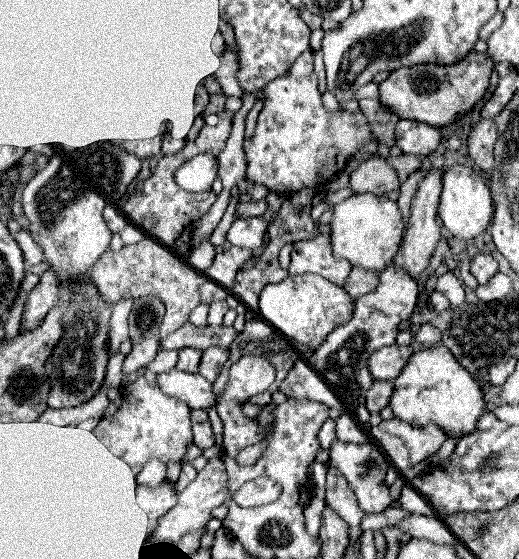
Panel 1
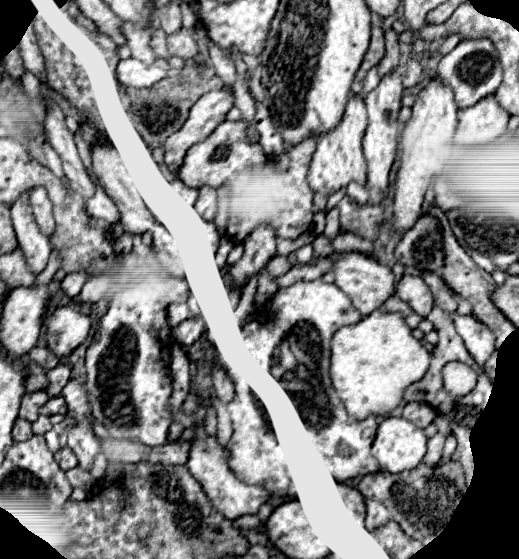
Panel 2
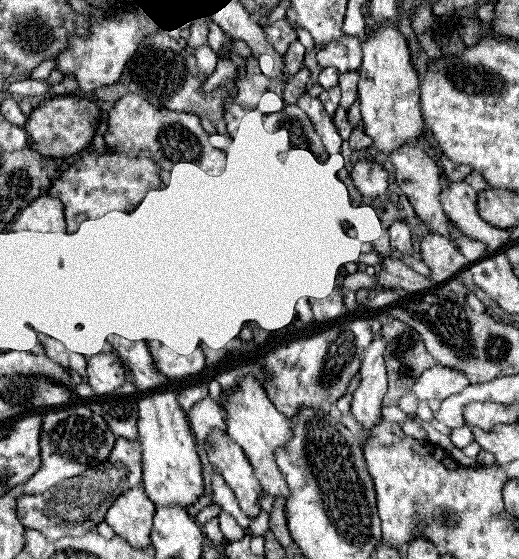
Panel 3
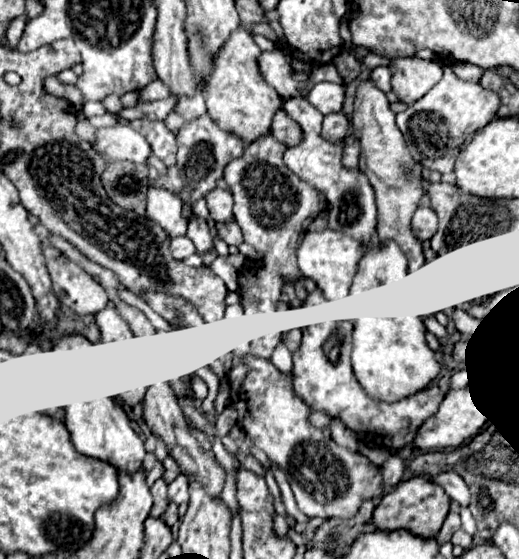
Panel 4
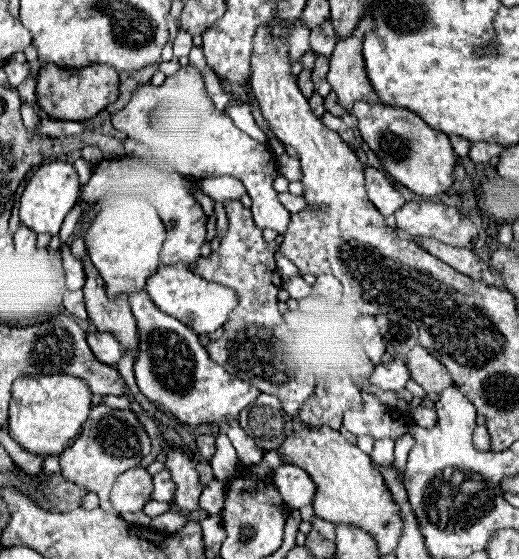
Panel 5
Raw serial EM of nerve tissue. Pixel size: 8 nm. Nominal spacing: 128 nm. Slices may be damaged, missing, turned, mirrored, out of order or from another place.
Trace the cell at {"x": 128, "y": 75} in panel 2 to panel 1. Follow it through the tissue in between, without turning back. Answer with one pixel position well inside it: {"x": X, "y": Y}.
{"x": 189, "y": 387}

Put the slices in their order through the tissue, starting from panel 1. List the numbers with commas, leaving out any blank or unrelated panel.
1, 5, 4, 3, 2

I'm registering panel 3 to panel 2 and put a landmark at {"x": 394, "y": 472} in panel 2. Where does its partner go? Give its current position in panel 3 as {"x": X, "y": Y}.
{"x": 27, "y": 196}

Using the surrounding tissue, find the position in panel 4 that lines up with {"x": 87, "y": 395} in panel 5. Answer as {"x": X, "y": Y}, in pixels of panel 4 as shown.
{"x": 445, "y": 178}

